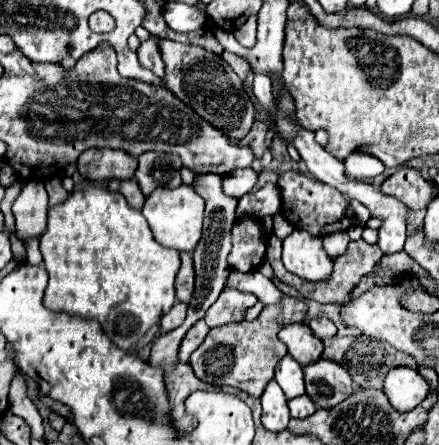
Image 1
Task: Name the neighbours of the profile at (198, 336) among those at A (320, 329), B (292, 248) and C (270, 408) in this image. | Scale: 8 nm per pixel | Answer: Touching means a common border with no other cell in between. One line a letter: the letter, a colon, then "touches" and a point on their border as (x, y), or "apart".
A: apart
B: apart
C: apart

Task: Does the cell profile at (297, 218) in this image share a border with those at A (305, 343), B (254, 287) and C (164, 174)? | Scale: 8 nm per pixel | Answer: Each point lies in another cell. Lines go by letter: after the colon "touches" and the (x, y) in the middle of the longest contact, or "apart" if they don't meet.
A: apart
B: apart
C: apart

